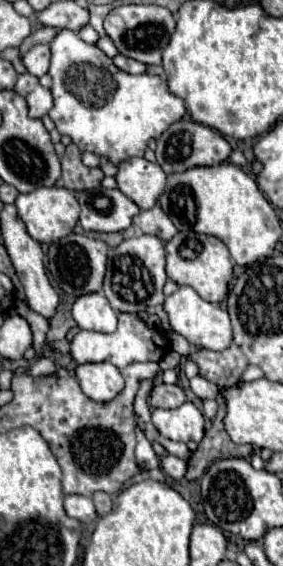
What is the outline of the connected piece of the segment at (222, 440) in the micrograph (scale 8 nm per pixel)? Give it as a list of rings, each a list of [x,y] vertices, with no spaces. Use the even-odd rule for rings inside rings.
[[[218,394],[218,414],[212,422],[212,428],[206,432],[202,444],[198,444],[196,452],[188,460],[188,472],[186,480],[196,480],[204,474],[204,470],[214,462],[214,460],[224,460],[224,458],[250,458],[252,446],[238,446],[230,440],[230,436],[224,430],[224,416],[226,416],[226,404],[224,396]]]

